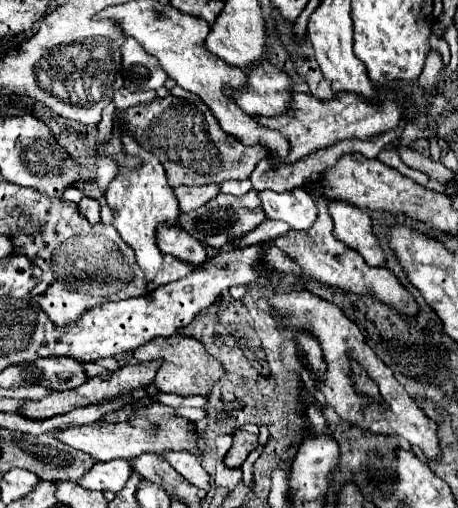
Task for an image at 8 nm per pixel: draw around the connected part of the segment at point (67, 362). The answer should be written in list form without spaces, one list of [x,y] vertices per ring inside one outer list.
[[[50,357],[50,359],[36,359],[32,365],[42,369],[40,385],[52,387],[54,391],[80,387],[88,381],[88,375],[84,371],[84,363],[72,361],[70,357]]]

